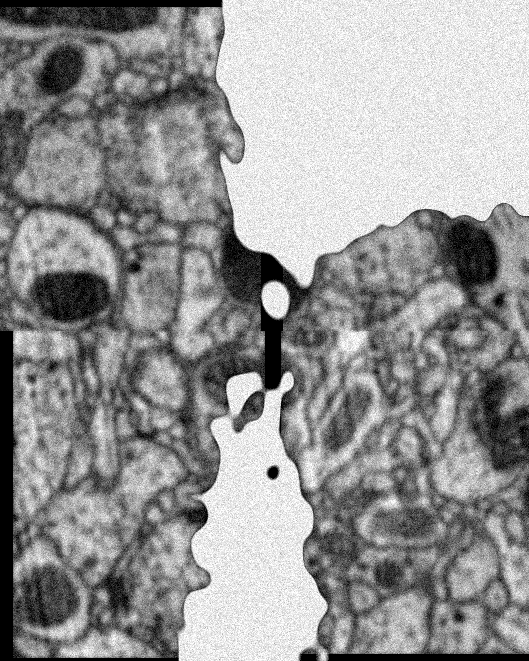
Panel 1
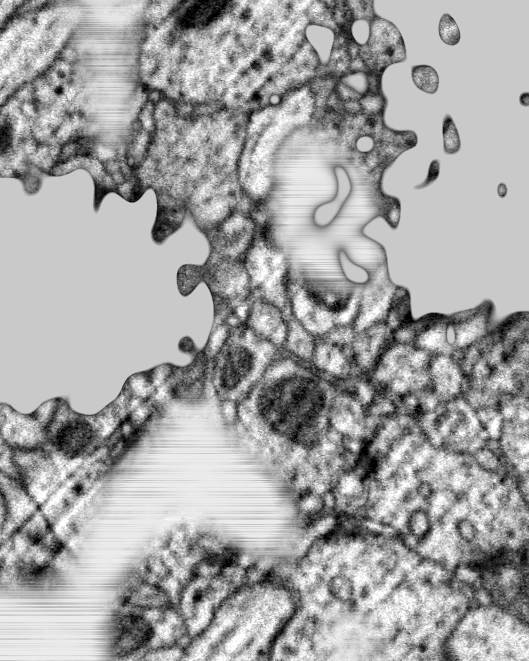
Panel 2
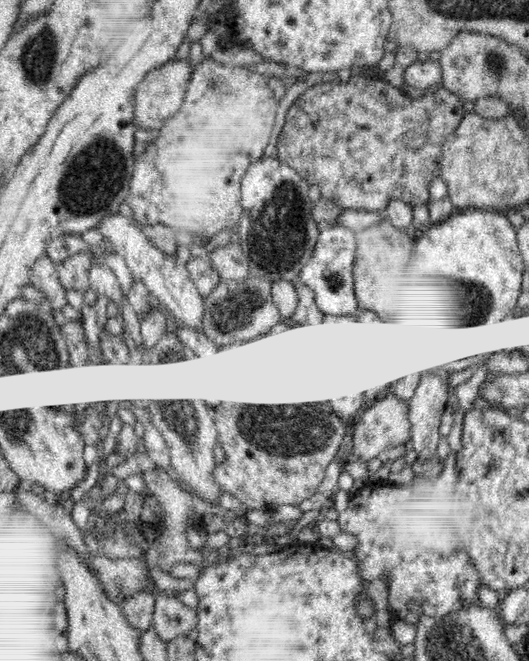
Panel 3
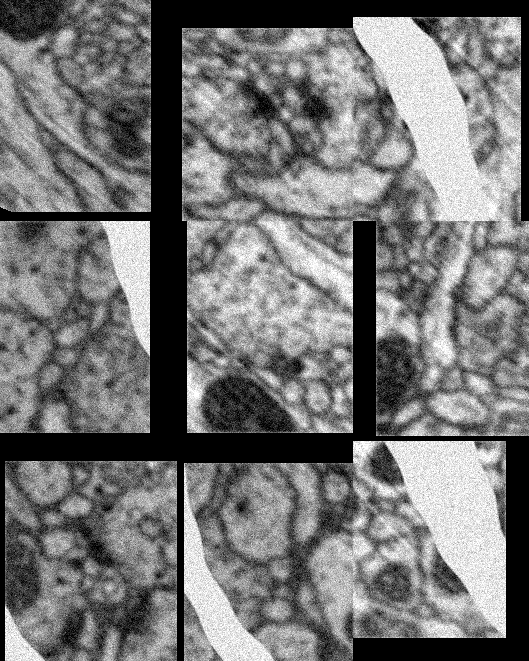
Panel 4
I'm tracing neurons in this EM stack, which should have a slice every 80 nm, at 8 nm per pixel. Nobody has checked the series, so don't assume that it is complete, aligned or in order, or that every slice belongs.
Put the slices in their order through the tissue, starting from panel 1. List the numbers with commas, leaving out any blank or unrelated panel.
1, 3, 4, 2

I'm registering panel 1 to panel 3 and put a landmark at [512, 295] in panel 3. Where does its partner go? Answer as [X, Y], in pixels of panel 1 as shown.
[17, 279]

